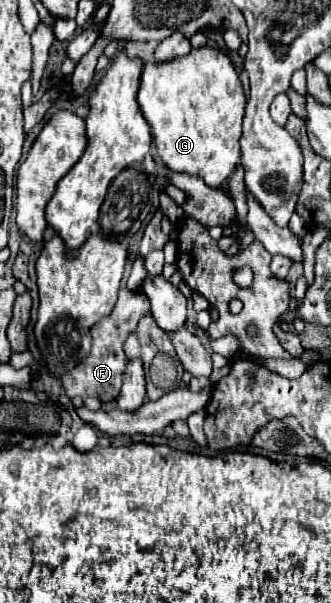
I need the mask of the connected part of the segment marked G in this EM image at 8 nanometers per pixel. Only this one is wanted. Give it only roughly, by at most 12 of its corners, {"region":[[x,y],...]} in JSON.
{"region":[[205,45],[143,63],[137,103],[171,171],[221,187],[245,93]]}

